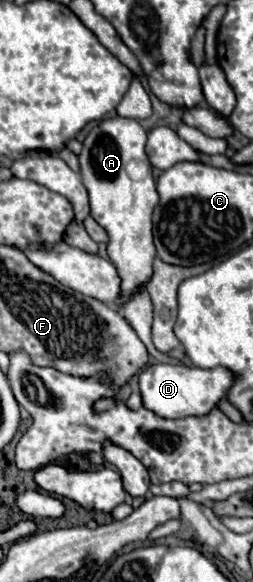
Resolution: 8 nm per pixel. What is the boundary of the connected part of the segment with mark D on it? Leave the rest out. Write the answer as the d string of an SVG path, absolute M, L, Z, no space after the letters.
M154 363L148 365L140 375L140 393L146 409L152 409L160 417L166 419L182 419L182 417L204 417L212 409L218 407L220 401L228 397L228 385L232 385L232 373L224 367L216 369L200 369L188 365L170 365L170 363Z

